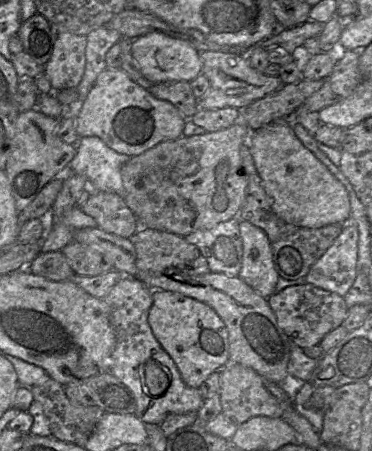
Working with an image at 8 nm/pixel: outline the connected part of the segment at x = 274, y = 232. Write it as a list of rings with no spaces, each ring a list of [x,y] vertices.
[[[243,144],[240,148],[240,157],[246,178],[246,191],[237,219],[250,222],[266,233],[272,249],[274,267],[280,278],[286,280],[304,278],[312,265],[340,235],[344,224],[335,223],[321,228],[306,228],[286,223],[273,212],[270,199],[265,192],[250,149],[246,144]]]

